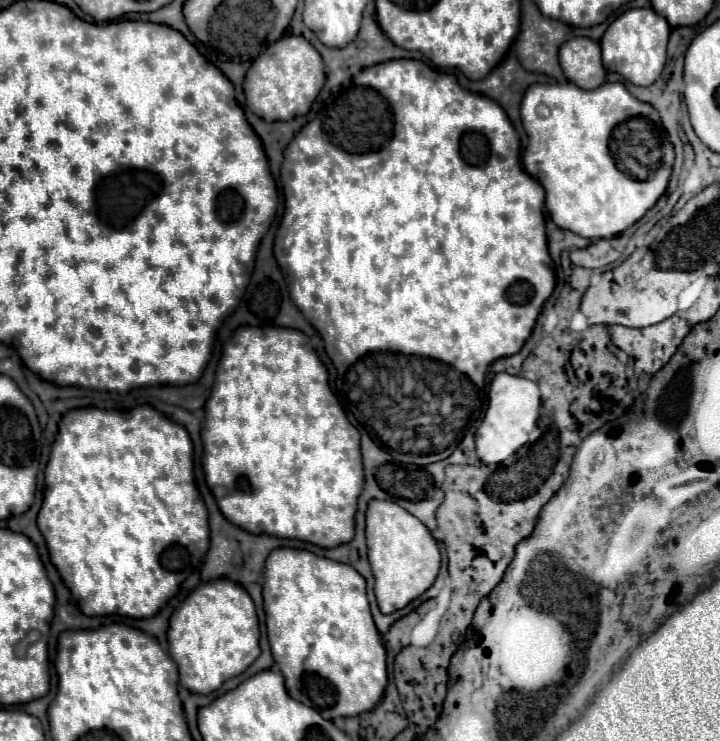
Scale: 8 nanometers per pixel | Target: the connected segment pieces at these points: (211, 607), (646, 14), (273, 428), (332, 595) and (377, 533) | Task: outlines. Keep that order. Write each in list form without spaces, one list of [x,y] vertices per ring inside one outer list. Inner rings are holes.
[[[225,577],[195,587],[171,615],[169,653],[179,667],[179,681],[193,693],[211,693],[223,681],[243,673],[259,657],[259,621],[249,593]]]
[[[651,7],[625,11],[607,27],[605,35],[601,37],[601,53],[605,69],[623,75],[633,85],[655,83],[667,59],[669,33],[671,33],[669,23],[661,15],[653,13]]]
[[[243,325],[237,328],[224,344],[223,355],[217,367],[215,383],[211,387],[211,395],[205,403],[205,425],[201,431],[203,441],[203,471],[211,493],[221,509],[221,513],[237,527],[249,533],[267,533],[275,537],[291,537],[309,541],[313,545],[331,549],[343,543],[349,543],[355,535],[355,511],[357,511],[357,497],[363,489],[363,465],[361,465],[361,451],[359,451],[359,431],[349,423],[345,411],[339,407],[335,395],[327,387],[327,369],[317,357],[315,349],[309,343],[309,337],[297,329],[277,326],[253,327]]]
[[[275,549],[265,561],[263,605],[271,653],[295,701],[317,709],[325,719],[359,715],[377,705],[387,685],[387,651],[369,611],[365,579],[351,565],[319,557],[305,549]]]
[[[369,501],[365,519],[369,563],[375,575],[375,597],[381,613],[393,613],[403,609],[409,601],[417,599],[433,585],[439,573],[441,553],[431,531],[393,501]]]

